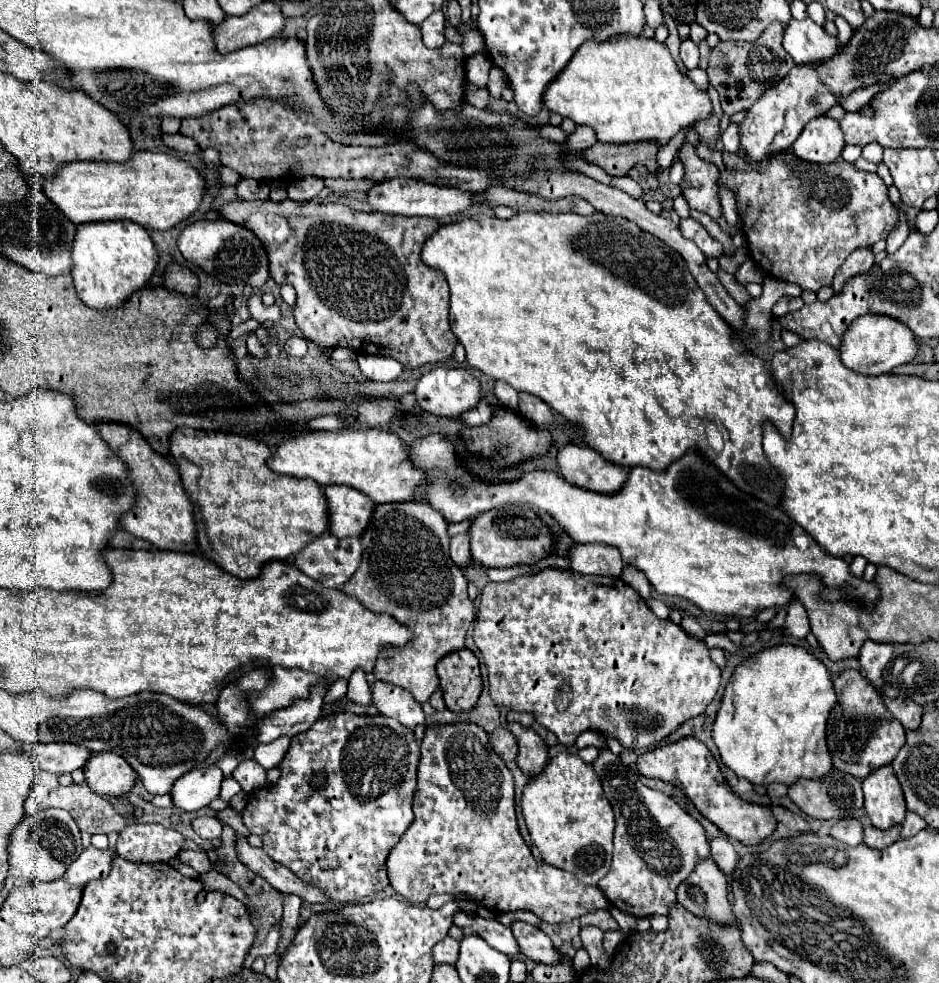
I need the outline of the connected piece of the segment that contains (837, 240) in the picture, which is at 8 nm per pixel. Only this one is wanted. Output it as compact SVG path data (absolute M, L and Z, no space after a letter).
M741 149L737 155L745 163L753 165L753 169L739 171L725 167L725 171L719 175L719 183L737 199L741 229L745 233L745 243L753 261L775 279L795 283L809 291L831 285L835 271L853 249L875 245L877 241L885 239L897 223L897 209L889 201L887 185L879 179L877 173L859 171L847 161L835 161L827 165L807 163L791 151L775 153L775 157L767 157L767 161L751 161Z

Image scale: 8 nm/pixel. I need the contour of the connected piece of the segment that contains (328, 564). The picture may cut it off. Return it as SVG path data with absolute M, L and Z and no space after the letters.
M329 533L315 537L313 541L309 541L309 545L305 545L297 555L293 555L289 559L289 563L293 567L297 567L301 573L311 577L313 581L319 581L327 589L339 589L355 573L355 569L359 567L359 561L361 561L361 541L359 541L359 537L337 539Z

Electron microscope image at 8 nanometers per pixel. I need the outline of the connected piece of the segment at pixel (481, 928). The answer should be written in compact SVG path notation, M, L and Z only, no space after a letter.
M457 911L453 917L453 925L461 927L465 931L467 929L475 931L479 937L483 937L487 943L491 943L491 947L495 947L497 951L501 951L509 957L519 953L519 945L511 933L511 929L497 919L485 919L481 915L467 915L465 911Z

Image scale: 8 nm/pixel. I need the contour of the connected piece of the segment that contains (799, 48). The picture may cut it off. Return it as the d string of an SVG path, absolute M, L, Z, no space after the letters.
M791 19L783 31L783 47L799 63L817 63L837 53L837 39L829 37L813 19Z

